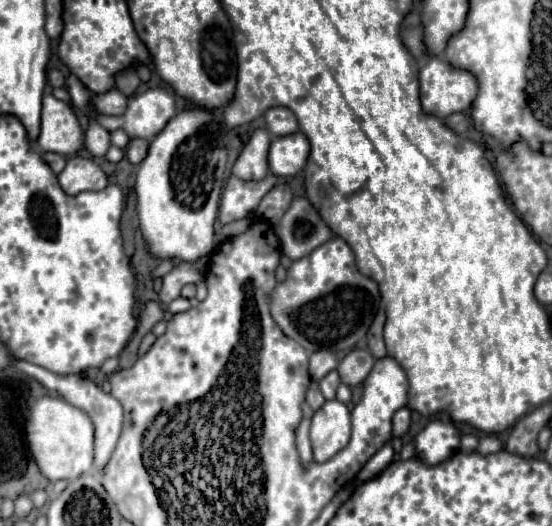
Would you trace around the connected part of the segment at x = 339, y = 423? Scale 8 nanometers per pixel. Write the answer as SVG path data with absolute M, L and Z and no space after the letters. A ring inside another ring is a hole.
M327 400L311 420L311 446L313 446L313 460L315 462L327 462L331 460L339 450L343 450L349 444L351 436L351 420L347 418L347 406L339 400Z

